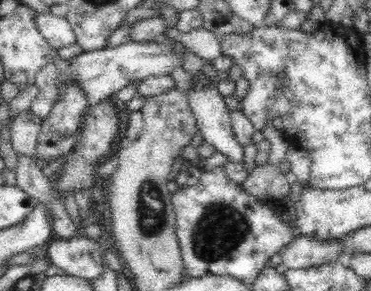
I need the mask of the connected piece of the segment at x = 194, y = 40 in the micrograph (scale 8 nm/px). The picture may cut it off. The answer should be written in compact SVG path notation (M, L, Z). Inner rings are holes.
M167 27L163 30L163 35L176 42L182 42L203 60L210 62L211 59L221 56L219 37L204 27L189 32L183 32L176 27Z

